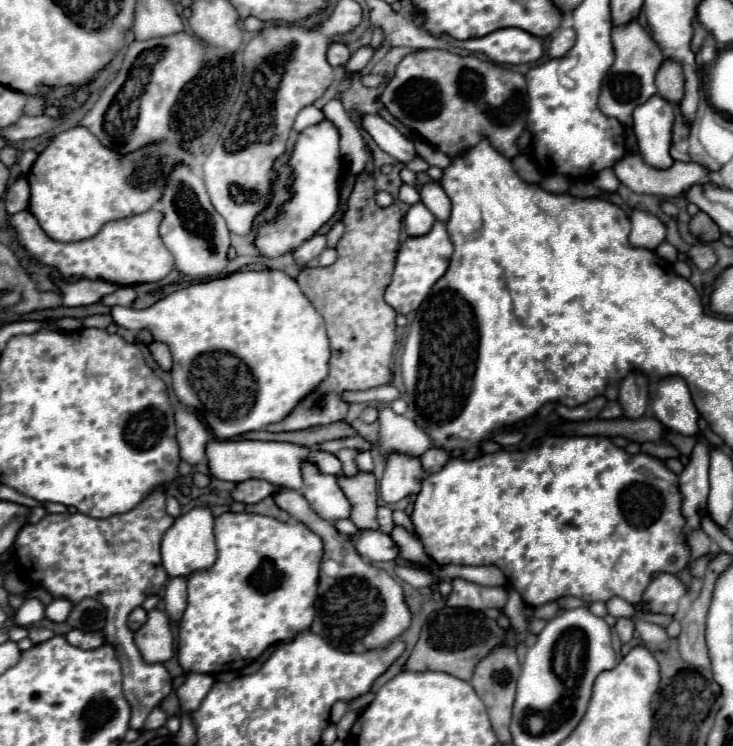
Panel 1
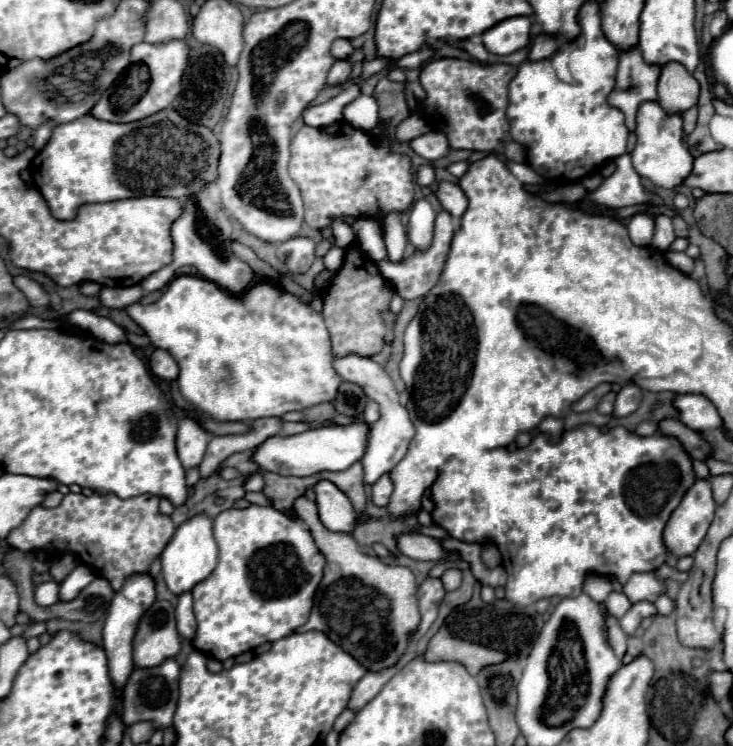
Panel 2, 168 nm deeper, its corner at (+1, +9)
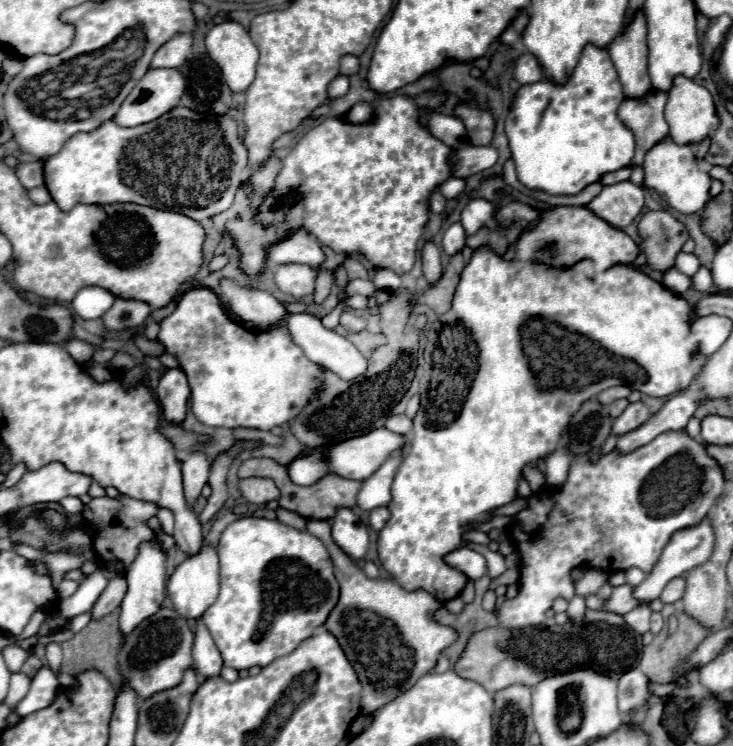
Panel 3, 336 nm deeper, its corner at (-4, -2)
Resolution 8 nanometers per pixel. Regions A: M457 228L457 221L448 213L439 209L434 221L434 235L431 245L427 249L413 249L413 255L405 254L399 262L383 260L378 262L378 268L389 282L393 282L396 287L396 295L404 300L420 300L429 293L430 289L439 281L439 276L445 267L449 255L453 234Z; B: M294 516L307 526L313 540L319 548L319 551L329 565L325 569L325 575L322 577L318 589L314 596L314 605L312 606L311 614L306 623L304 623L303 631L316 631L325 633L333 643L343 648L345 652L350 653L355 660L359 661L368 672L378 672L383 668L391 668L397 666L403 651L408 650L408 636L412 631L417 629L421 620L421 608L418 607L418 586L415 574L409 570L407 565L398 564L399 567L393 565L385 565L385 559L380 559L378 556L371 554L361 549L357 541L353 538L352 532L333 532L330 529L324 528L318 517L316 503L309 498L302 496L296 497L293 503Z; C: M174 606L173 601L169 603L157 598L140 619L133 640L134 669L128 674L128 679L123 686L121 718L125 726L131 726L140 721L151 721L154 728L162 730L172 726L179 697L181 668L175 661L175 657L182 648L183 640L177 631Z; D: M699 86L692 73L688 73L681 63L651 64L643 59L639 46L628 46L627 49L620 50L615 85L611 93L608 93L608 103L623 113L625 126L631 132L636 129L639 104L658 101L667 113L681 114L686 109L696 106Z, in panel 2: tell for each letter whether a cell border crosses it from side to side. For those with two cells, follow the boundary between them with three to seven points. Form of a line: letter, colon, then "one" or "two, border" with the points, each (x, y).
A: one
B: one
C: two, border (174, 658), (167, 658), (154, 666), (134, 666)
D: two, border (661, 65), (656, 84), (656, 100)

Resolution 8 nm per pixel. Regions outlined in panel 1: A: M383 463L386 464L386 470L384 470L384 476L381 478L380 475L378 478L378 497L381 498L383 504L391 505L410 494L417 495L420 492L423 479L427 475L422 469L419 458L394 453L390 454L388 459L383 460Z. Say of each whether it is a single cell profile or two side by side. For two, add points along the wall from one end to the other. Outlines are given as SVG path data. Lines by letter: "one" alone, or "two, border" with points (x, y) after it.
A: one

